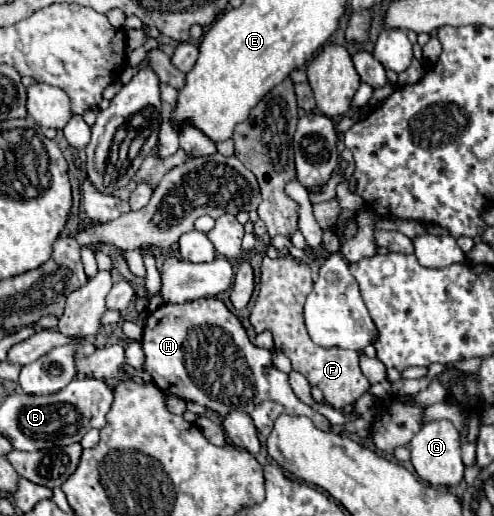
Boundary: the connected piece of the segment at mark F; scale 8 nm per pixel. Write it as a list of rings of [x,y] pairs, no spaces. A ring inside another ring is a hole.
[[[263,257],[261,265],[261,289],[259,297],[251,309],[251,325],[257,333],[269,329],[273,333],[275,347],[281,349],[293,363],[293,369],[307,377],[307,381],[313,387],[319,387],[323,391],[325,403],[341,411],[345,405],[351,405],[357,401],[367,389],[369,381],[363,377],[359,369],[359,353],[357,351],[343,351],[339,347],[319,347],[311,341],[305,323],[303,323],[303,303],[305,297],[311,293],[313,281],[311,281],[311,269],[293,257],[277,257],[269,259]],[[263,281],[271,281],[267,285],[267,303],[263,303]]]

